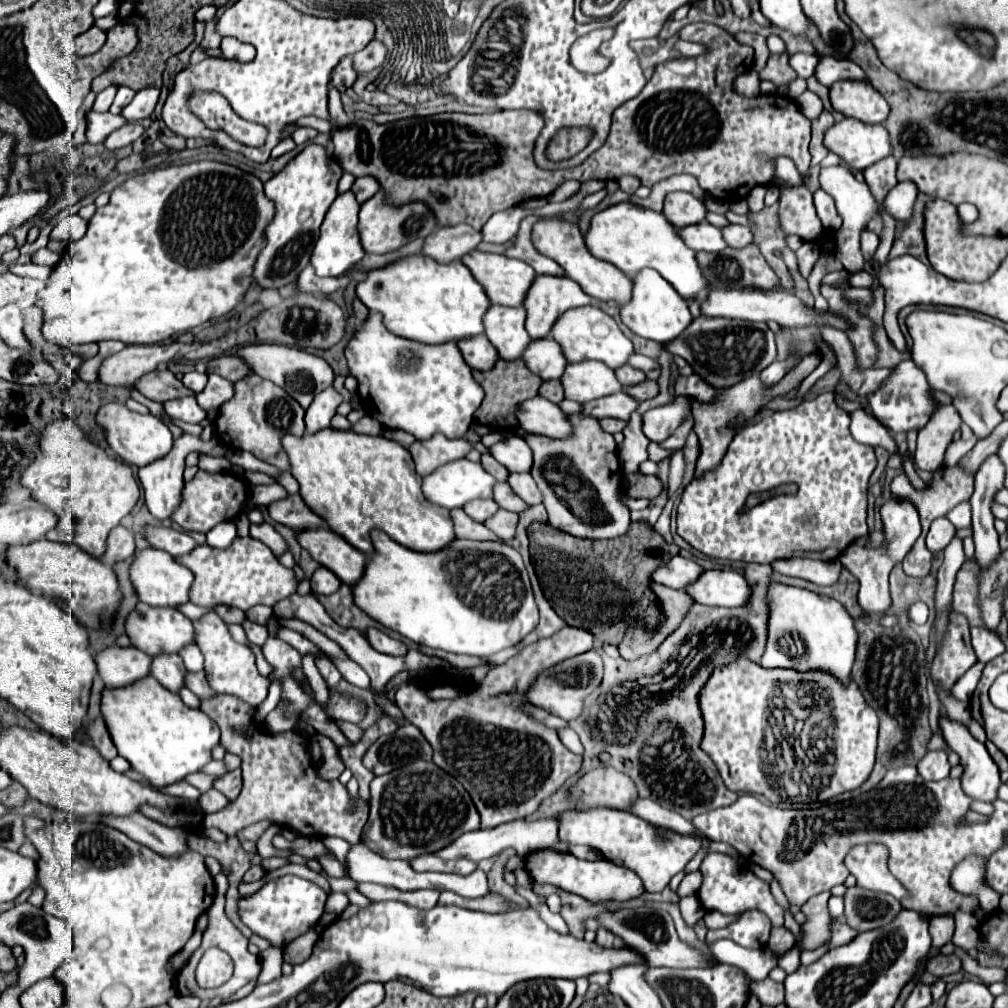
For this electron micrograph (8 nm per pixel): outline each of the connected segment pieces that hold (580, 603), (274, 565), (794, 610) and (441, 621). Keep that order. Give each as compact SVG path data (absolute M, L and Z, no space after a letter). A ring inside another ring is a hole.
M532 522L526 532L542 592L566 624L590 630L600 644L618 644L628 624L636 618L644 618L650 626L656 624L660 610L648 586L650 574L666 564L676 550L648 522L632 522L624 536L608 542L576 538L558 528L550 528L548 522Z
M236 538L228 548L212 548L208 544L198 544L192 552L174 558L178 564L184 564L192 574L194 582L190 586L190 600L198 606L212 608L216 604L234 606L248 610L254 604L272 606L278 600L296 592L294 572L278 564L272 550L254 538Z
M778 582L770 584L766 598L770 608L762 666L788 666L798 670L822 668L838 676L838 680L850 680L858 634L854 620L838 600Z
M382 530L370 532L374 554L366 564L362 580L352 586L354 604L372 620L402 634L404 638L452 654L488 656L516 646L538 624L538 608L522 556L502 540L464 540L456 538L438 552L414 552L390 540Z

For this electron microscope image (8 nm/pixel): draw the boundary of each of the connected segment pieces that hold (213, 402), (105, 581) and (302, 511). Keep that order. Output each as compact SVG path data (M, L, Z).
M210 374L206 388L196 396L196 400L198 400L198 406L208 414L208 412L220 408L226 400L230 400L230 396L234 396L232 382L224 380L218 374Z
M38 540L30 544L12 544L8 546L6 552L2 552L2 558L16 570L18 578L32 592L66 600L72 608L72 614L84 626L98 628L98 624L108 626L112 622L112 614L120 604L116 574L110 566L82 552L76 544L56 544L50 540Z
M286 496L284 500L276 500L268 504L268 514L274 522L280 522L292 530L306 530L322 526L322 518L316 516L300 496Z

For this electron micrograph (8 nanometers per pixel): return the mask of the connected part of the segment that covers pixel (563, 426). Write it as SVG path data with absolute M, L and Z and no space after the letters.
M534 396L518 404L514 412L522 430L530 434L544 434L550 438L566 438L570 436L572 428L566 420L566 414L552 402L542 396Z

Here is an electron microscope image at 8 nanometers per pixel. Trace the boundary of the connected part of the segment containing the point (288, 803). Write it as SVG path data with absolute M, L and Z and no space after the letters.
M216 694L212 698L200 700L200 710L206 712L222 730L220 744L226 752L240 756L244 788L240 796L220 812L208 814L204 820L206 828L220 828L228 836L244 826L260 820L270 820L280 826L294 828L300 836L326 838L338 836L356 844L360 840L362 828L368 820L368 802L360 800L356 812L346 812L350 802L346 786L338 780L324 780L318 774L308 750L308 738L298 730L288 730L272 734L260 728L254 720L256 708L232 694Z

